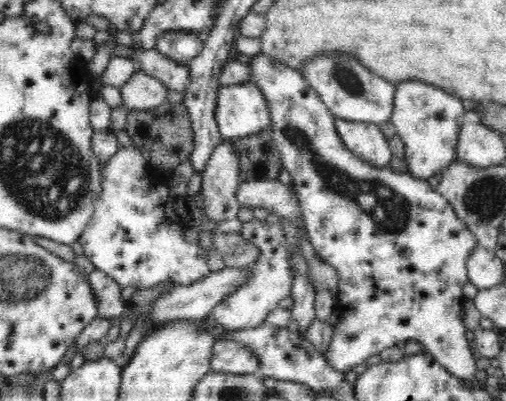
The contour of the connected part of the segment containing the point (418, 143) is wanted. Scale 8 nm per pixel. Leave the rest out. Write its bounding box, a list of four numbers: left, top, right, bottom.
[390,81,466,180]

